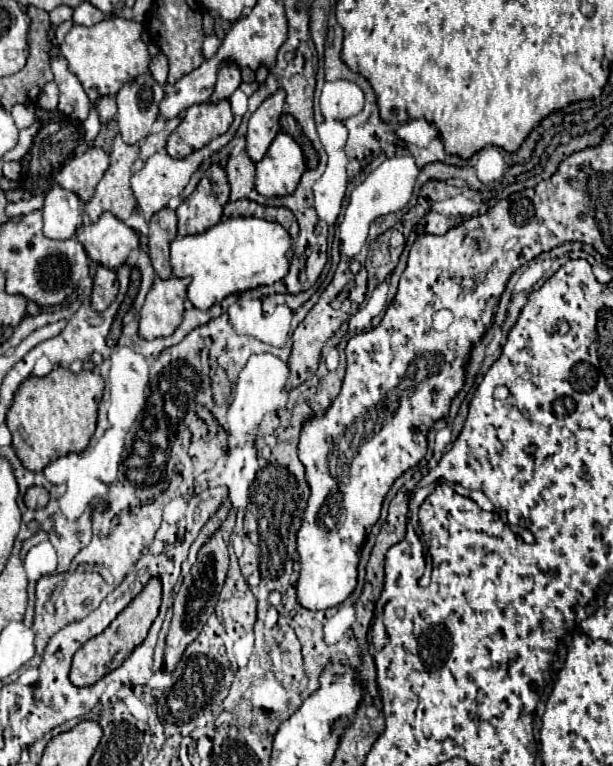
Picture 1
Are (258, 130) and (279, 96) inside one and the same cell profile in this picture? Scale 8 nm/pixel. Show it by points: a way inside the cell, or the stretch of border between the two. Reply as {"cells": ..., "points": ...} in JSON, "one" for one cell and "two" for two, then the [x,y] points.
{"cells":"one","points":[[264,112]]}

